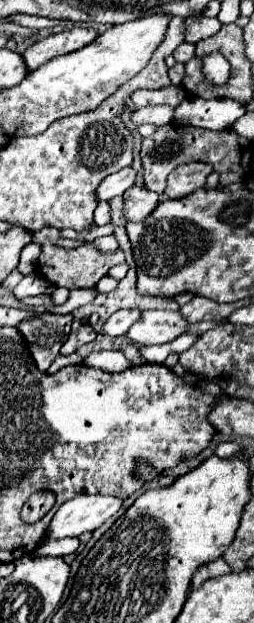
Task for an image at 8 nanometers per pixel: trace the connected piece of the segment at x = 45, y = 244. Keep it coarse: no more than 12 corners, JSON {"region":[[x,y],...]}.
{"region":[[57,229],[33,233],[39,271],[53,287],[95,289],[121,249],[55,245]]}

